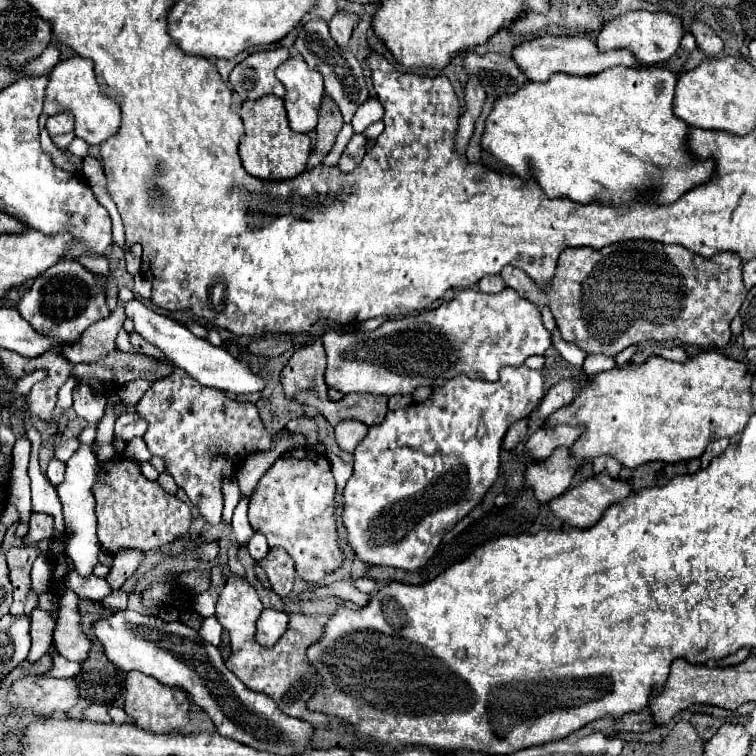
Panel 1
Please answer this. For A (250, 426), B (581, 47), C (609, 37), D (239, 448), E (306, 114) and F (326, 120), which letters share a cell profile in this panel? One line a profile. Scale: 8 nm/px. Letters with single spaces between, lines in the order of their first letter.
A D
B
C
E
F

